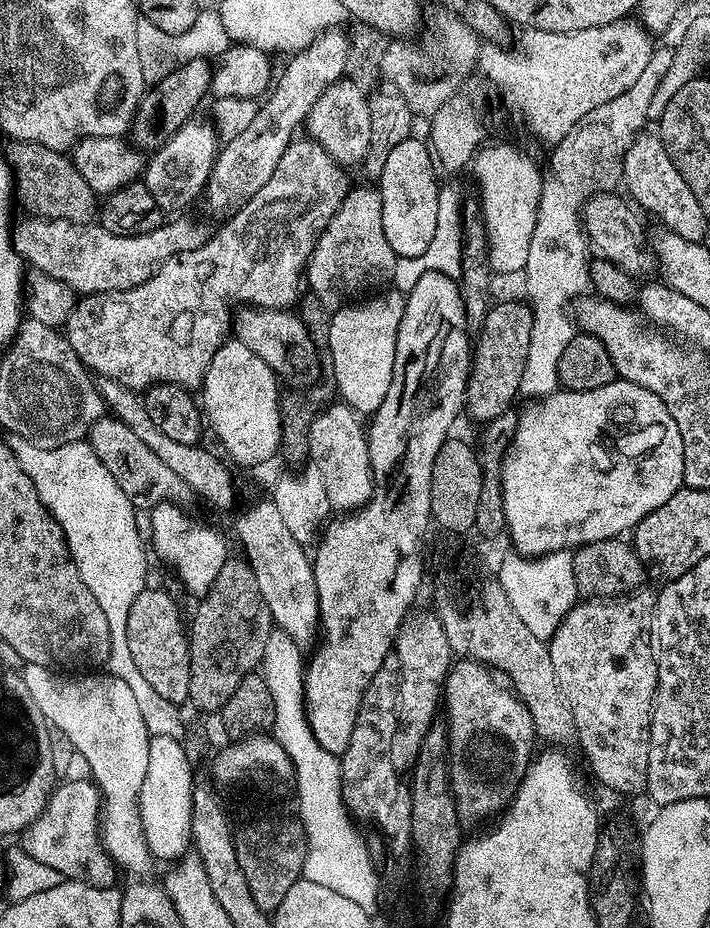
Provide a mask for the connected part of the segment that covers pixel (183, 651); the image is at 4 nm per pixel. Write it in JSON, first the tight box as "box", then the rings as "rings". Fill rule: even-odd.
{"box":[126,586,190,706],"rings":[[[146,586],[134,598],[134,606],[130,606],[130,619],[126,622],[126,646],[130,646],[130,655],[134,657],[134,666],[142,673],[142,678],[150,682],[162,698],[177,706],[184,706],[189,703],[190,694],[190,650],[188,649],[188,638],[190,632],[186,627],[186,616],[180,613],[176,600],[168,592],[160,588]]]}

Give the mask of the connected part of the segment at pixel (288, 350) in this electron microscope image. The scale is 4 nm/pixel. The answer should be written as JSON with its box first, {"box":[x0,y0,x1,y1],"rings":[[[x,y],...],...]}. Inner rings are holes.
{"box":[231,306,321,377],"rings":[[[240,306],[235,309],[232,317],[231,331],[235,339],[242,342],[262,362],[274,370],[277,377],[292,376],[299,364],[319,365],[321,353],[308,333],[307,326],[300,320],[295,311],[282,308],[258,308],[255,306]]]}

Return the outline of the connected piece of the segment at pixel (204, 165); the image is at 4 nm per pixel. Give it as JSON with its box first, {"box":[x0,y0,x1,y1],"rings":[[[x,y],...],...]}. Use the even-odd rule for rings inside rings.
{"box":[142,118,218,213],"rings":[[[196,118],[189,120],[169,140],[155,149],[142,173],[143,184],[150,190],[150,194],[154,194],[154,202],[158,202],[165,213],[179,213],[176,212],[179,208],[194,203],[199,196],[201,199],[208,187],[218,151],[218,135],[211,123],[199,124],[198,121]]]}

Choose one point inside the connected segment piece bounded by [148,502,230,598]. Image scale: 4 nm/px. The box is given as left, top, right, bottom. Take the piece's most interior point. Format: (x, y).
(197, 552)

